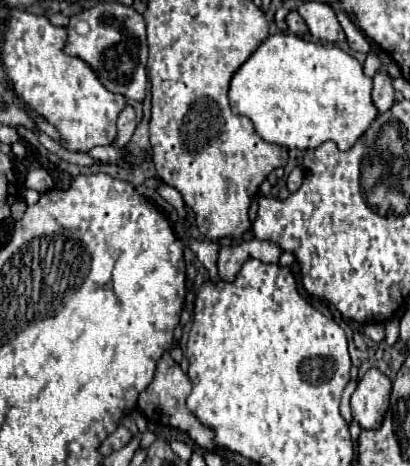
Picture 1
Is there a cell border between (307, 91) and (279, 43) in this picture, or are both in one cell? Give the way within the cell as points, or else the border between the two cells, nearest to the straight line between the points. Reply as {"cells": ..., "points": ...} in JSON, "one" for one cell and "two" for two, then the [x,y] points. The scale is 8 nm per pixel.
{"cells":"one","points":[[287,57]]}

